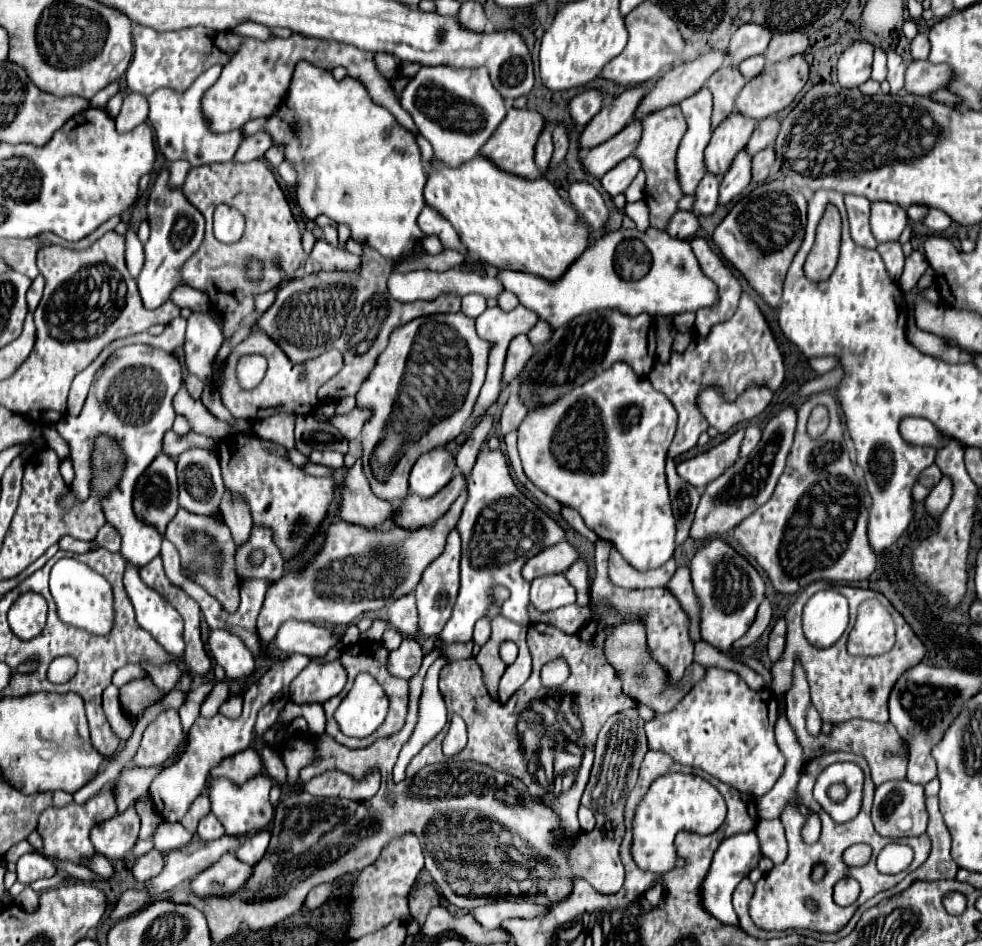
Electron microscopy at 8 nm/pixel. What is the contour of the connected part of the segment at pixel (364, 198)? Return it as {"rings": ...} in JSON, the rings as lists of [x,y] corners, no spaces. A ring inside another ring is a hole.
{"rings":[[[299,61],[295,65],[289,91],[279,109],[269,117],[265,131],[271,133],[275,145],[285,145],[285,159],[295,163],[299,175],[295,199],[307,219],[315,219],[323,213],[337,223],[347,223],[353,239],[367,241],[387,259],[405,255],[413,249],[415,241],[421,241],[429,255],[443,253],[441,241],[437,237],[423,235],[417,227],[417,217],[425,207],[423,187],[427,173],[415,135],[399,125],[393,113],[389,113],[383,105],[377,105],[361,81],[353,81],[349,75],[343,81],[335,81],[329,71],[323,71],[309,61]]]}

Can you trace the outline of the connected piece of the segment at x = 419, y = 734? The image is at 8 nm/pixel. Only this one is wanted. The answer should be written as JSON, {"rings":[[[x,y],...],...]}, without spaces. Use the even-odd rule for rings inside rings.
{"rings":[[[441,651],[439,657],[435,659],[435,663],[429,667],[427,671],[427,677],[425,677],[425,685],[423,685],[423,695],[421,695],[421,705],[419,705],[419,723],[415,727],[415,733],[411,735],[411,739],[407,741],[407,745],[401,749],[401,755],[395,763],[395,773],[393,773],[393,779],[395,783],[397,781],[403,781],[405,779],[405,773],[399,769],[405,769],[411,761],[411,757],[415,753],[419,753],[419,749],[433,737],[437,735],[445,721],[447,721],[447,709],[445,709],[445,703],[443,703],[443,697],[439,693],[439,687],[437,687],[437,679],[439,679],[439,669],[443,669],[445,665],[449,663],[449,657]]]}

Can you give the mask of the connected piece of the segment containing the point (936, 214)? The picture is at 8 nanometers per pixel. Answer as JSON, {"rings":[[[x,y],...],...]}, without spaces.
{"rings":[[[929,209],[929,215],[925,217],[925,227],[929,227],[935,233],[941,233],[941,231],[949,229],[951,223],[953,223],[953,219],[941,209]]]}

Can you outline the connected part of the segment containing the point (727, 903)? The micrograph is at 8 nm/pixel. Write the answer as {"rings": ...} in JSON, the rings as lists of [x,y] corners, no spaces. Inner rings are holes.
{"rings":[[[749,831],[745,835],[733,835],[729,839],[725,839],[719,845],[719,849],[715,851],[711,869],[703,881],[703,905],[721,923],[739,925],[737,915],[735,915],[733,905],[731,905],[731,895],[733,895],[733,889],[737,887],[737,883],[757,867],[759,859],[761,859],[761,851],[759,851],[759,841],[757,841],[755,831]]]}

